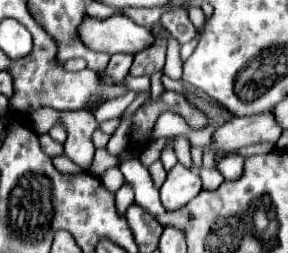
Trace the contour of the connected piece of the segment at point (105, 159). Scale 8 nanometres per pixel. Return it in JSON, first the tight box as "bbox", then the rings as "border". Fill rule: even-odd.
{"bbox":[90,148,120,176],"border":[[[100,148],[100,150],[96,150],[94,162],[92,162],[92,166],[90,166],[90,174],[102,176],[108,168],[112,168],[112,166],[116,166],[116,164],[120,164],[118,158],[114,158],[114,156],[108,154],[104,148]]]}

